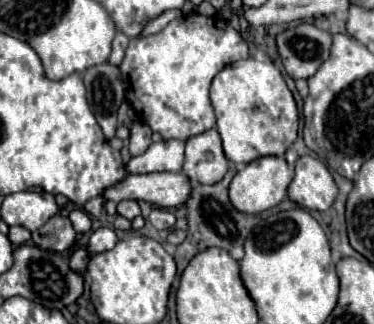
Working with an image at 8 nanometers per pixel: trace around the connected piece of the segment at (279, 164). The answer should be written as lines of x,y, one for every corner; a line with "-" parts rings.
265,156
265,158
253,160
243,170
239,170
235,174
235,178
231,180
231,186
229,186
231,204
239,212
245,212
245,214
259,214
263,210
269,210
269,208
277,206
287,196
287,188
291,184
291,178
293,178
293,170
287,166
285,158

